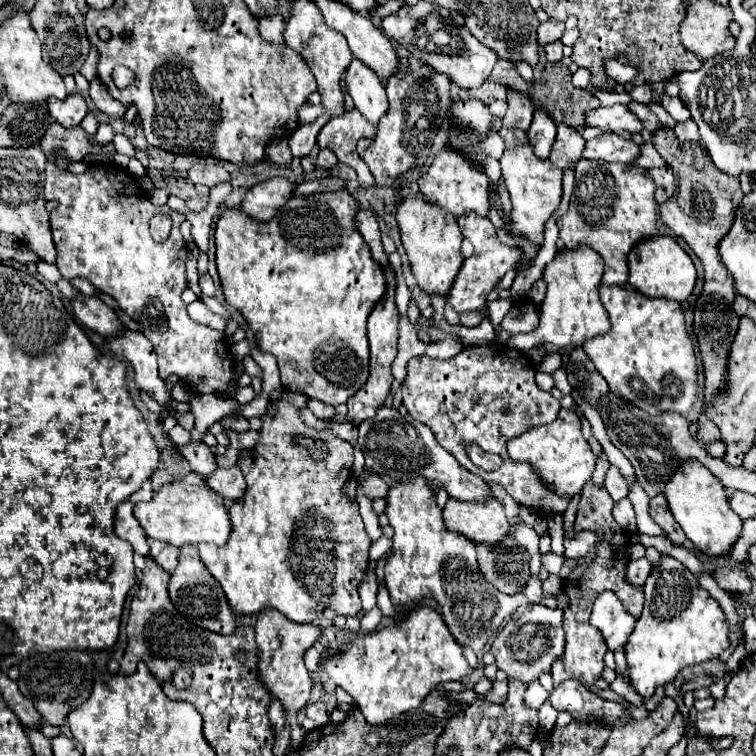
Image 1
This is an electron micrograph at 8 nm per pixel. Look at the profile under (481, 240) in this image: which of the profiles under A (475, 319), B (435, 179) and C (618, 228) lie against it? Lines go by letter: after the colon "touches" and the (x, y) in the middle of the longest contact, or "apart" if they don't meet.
A: touches (472, 310)
B: touches (473, 212)
C: apart

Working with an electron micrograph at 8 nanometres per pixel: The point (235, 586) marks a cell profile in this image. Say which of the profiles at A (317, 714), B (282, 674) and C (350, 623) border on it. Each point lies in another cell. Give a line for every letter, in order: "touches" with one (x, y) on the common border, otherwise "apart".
A: apart
B: touches (283, 616)
C: touches (343, 615)

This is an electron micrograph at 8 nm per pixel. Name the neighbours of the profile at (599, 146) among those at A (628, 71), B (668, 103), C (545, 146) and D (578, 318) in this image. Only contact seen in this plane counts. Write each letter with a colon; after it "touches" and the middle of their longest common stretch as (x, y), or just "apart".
A: apart
B: apart
C: apart
D: apart

